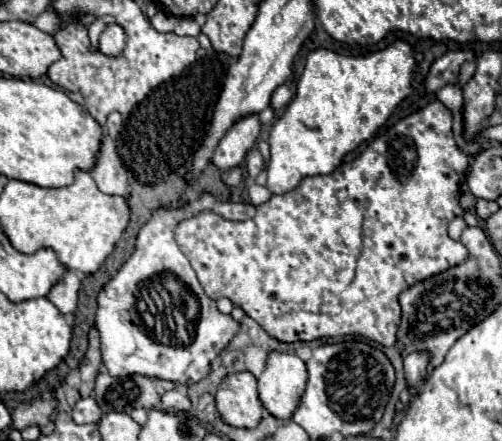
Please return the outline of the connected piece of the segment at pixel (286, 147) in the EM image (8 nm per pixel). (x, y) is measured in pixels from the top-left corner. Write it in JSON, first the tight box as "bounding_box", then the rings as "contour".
{"bounding_box":[267,41,415,195],"contour":[[[397,41],[387,49],[375,51],[367,57],[345,57],[329,49],[311,51],[307,55],[305,71],[297,83],[295,99],[287,105],[279,121],[273,123],[273,129],[269,133],[271,159],[267,165],[267,189],[273,195],[283,195],[299,187],[303,177],[335,171],[343,157],[357,149],[363,141],[373,137],[387,123],[395,107],[411,94],[411,80],[415,67],[411,47],[403,41]]]}

